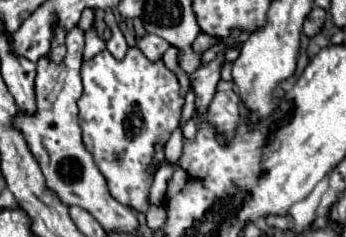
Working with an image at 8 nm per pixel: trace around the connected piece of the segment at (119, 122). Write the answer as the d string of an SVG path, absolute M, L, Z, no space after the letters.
M104 49L82 63L82 83L84 93L78 101L82 141L106 177L110 195L122 205L144 213L152 185L146 169L154 143L166 143L182 117L184 99L178 95L178 79L162 63L150 63L140 49L130 49L124 61L116 61Z

